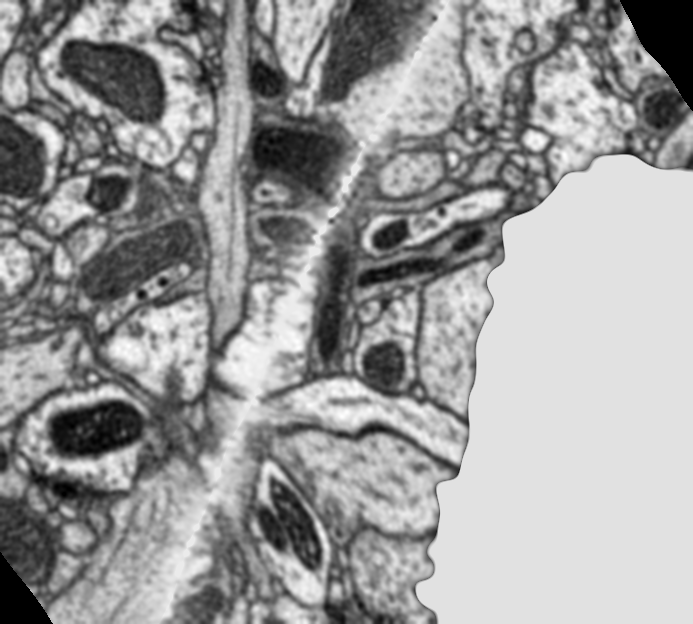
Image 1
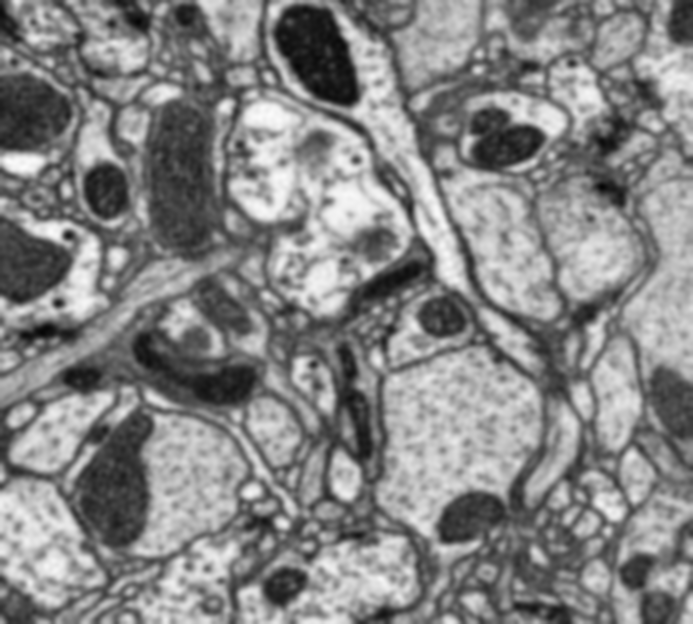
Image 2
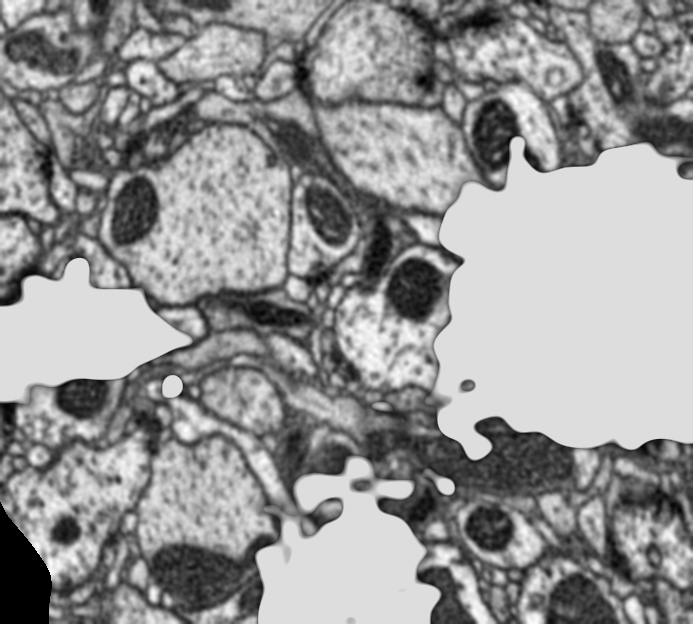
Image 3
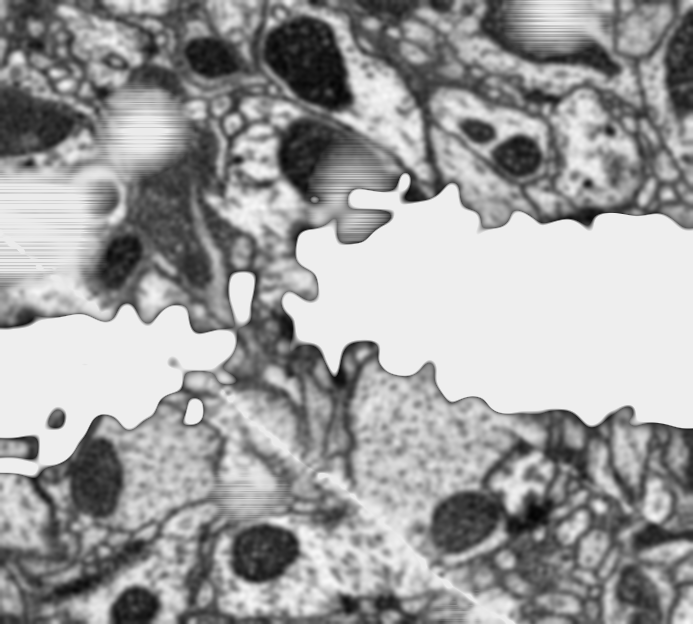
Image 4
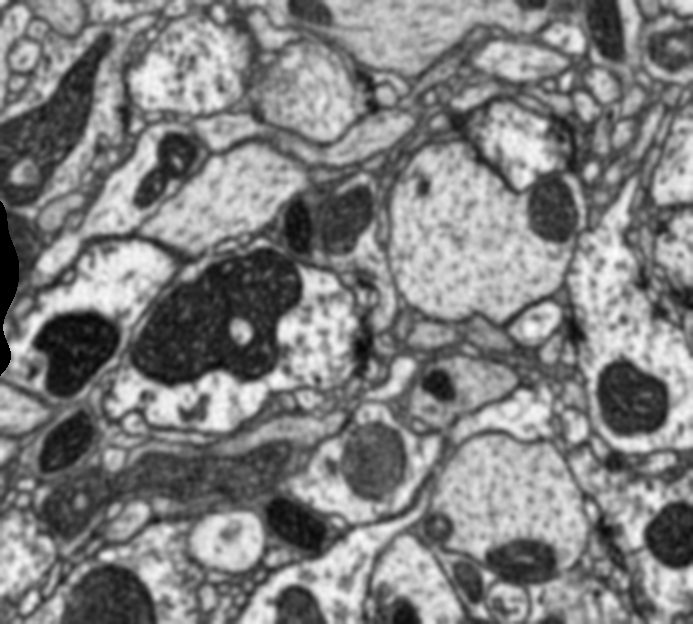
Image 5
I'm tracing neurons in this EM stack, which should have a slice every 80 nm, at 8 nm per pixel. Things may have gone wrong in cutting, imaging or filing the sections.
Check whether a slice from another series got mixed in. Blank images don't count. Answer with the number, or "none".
none

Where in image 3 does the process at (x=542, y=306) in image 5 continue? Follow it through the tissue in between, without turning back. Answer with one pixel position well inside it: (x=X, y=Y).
(x=184, y=325)

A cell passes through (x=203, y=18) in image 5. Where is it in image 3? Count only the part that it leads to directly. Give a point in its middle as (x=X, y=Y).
(x=499, y=44)

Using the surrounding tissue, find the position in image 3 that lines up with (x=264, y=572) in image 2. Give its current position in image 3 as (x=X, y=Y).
(x=102, y=406)

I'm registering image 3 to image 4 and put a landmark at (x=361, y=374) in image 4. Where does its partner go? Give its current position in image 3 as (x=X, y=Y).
(x=273, y=291)

